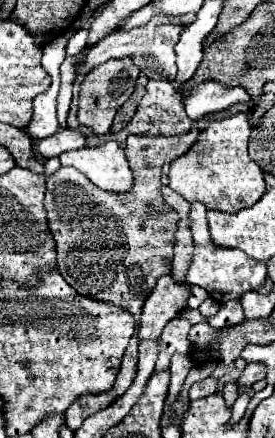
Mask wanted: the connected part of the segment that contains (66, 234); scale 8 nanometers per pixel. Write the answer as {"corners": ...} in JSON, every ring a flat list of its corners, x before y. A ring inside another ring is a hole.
{"corners":[[199,128,177,138,141,138,129,136,125,142,127,160,131,160,131,170,135,176,135,186,129,196,117,196,113,192,103,192,77,168,61,166,55,174,47,178,45,210,49,220,49,230,57,242,57,270,59,274,83,296,93,296,95,300,109,300,129,308,135,320,141,314,141,304,145,296,153,290,159,276,169,274,175,242,177,212,169,208,161,220,143,218,145,206,153,204,161,208,161,168,165,162,175,160,189,152,189,148,199,138]]}

